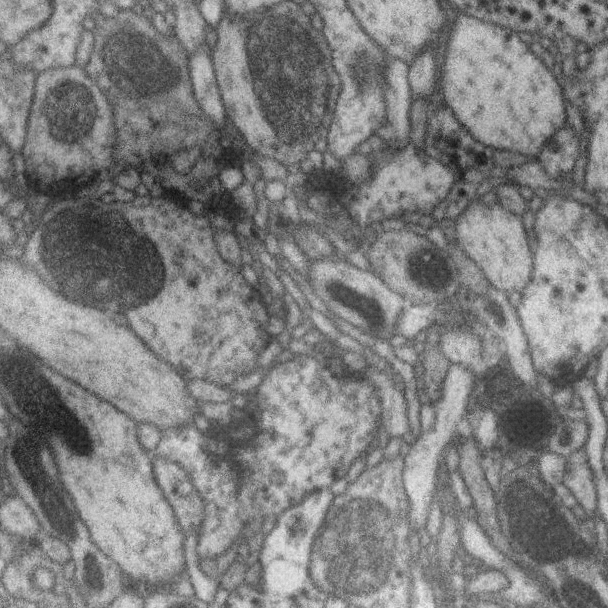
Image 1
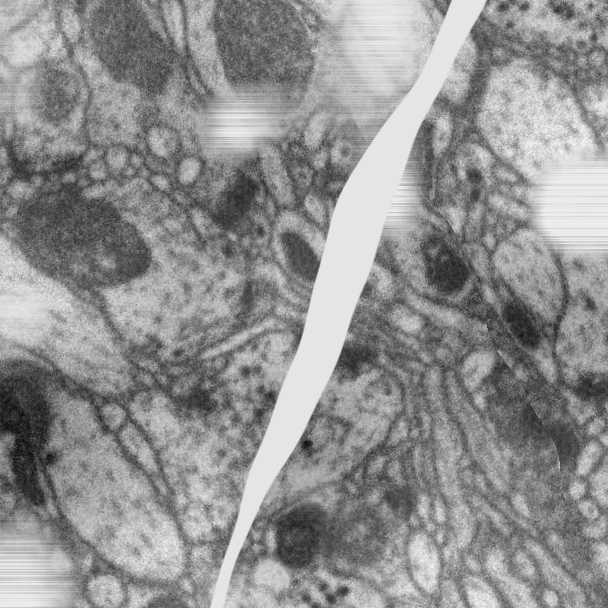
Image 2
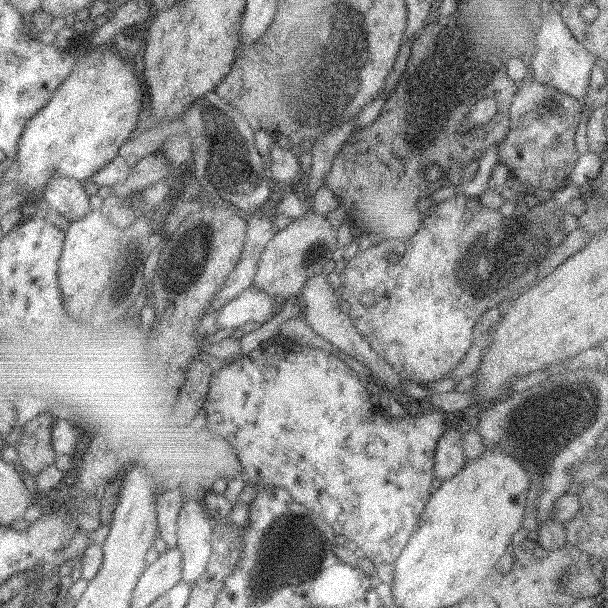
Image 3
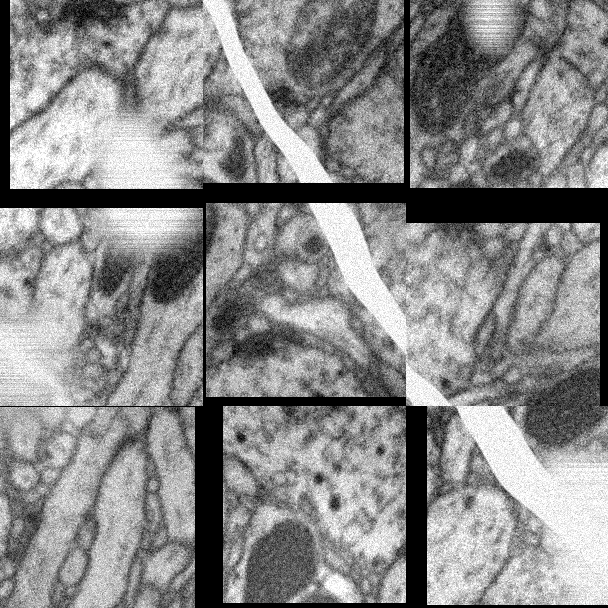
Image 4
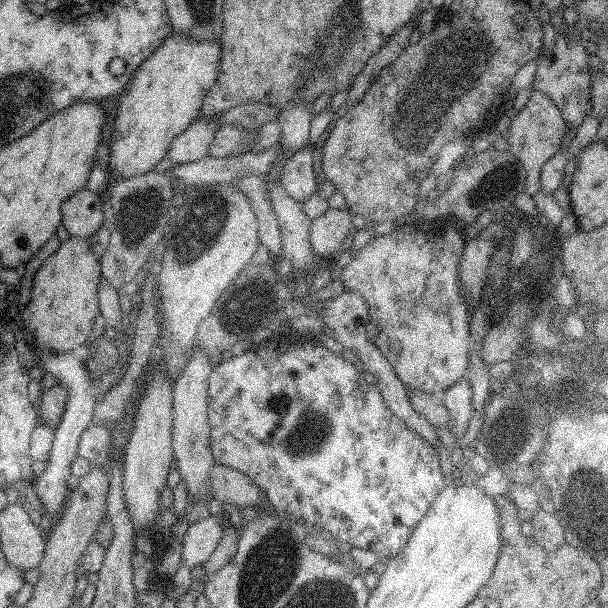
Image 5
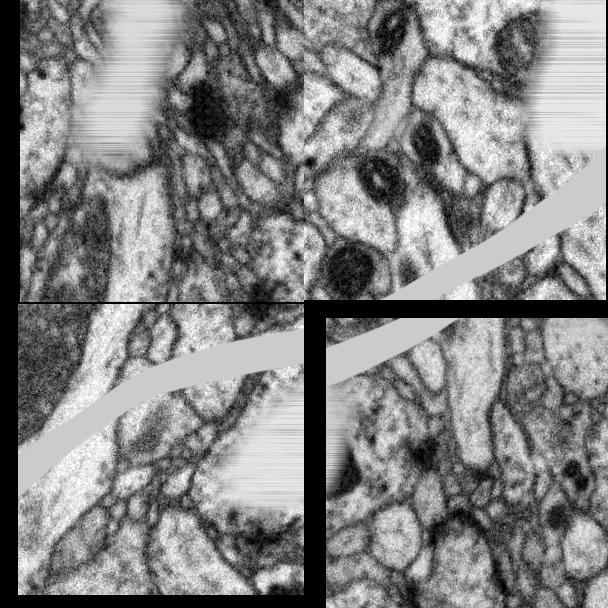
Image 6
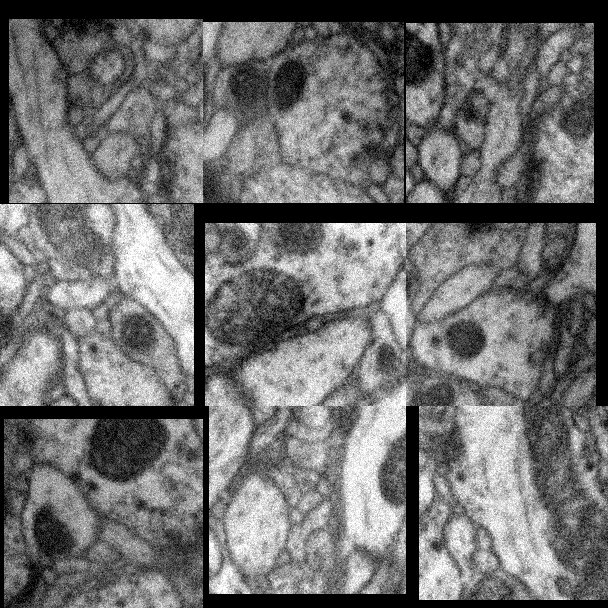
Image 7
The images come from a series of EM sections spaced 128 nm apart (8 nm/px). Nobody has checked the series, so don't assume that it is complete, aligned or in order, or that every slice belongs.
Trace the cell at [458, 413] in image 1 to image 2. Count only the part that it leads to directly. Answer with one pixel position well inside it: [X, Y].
[481, 364]

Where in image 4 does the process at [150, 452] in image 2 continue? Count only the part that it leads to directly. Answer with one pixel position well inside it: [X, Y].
[461, 436]

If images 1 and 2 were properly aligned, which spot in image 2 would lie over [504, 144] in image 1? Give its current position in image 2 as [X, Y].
[524, 163]

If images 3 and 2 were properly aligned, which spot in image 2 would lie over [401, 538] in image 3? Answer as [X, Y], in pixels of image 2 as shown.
[191, 521]

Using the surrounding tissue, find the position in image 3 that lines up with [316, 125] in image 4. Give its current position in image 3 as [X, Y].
[309, 152]

